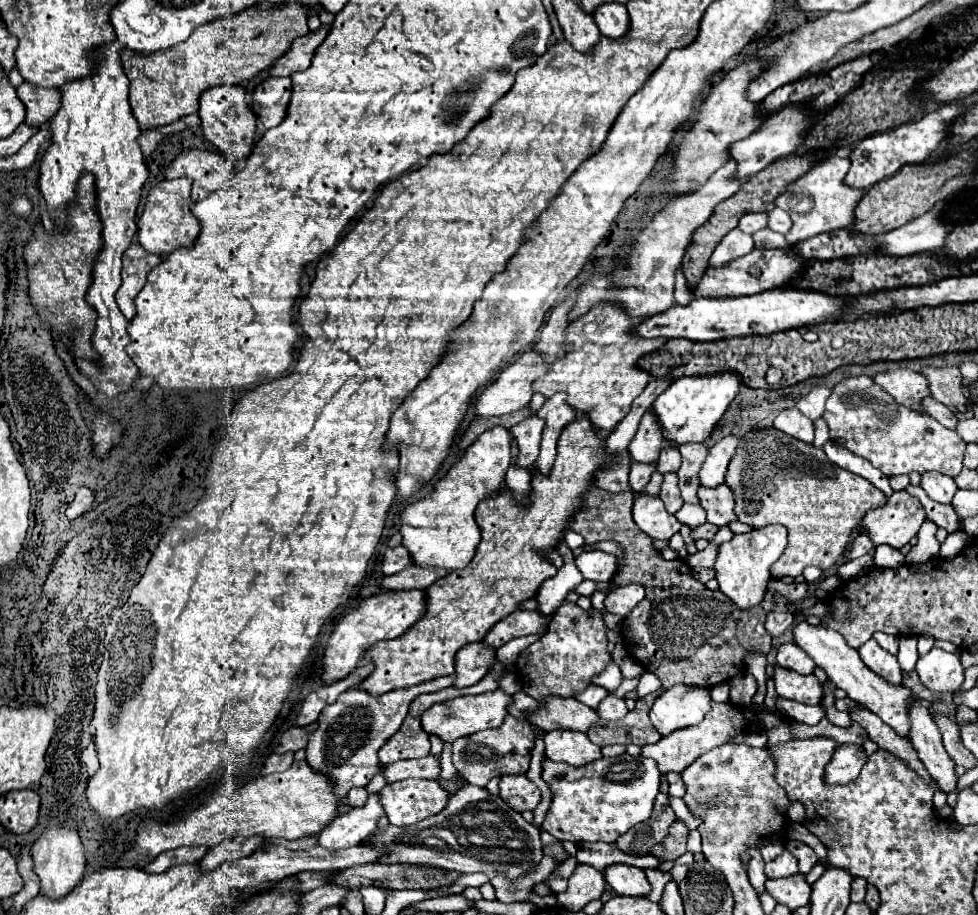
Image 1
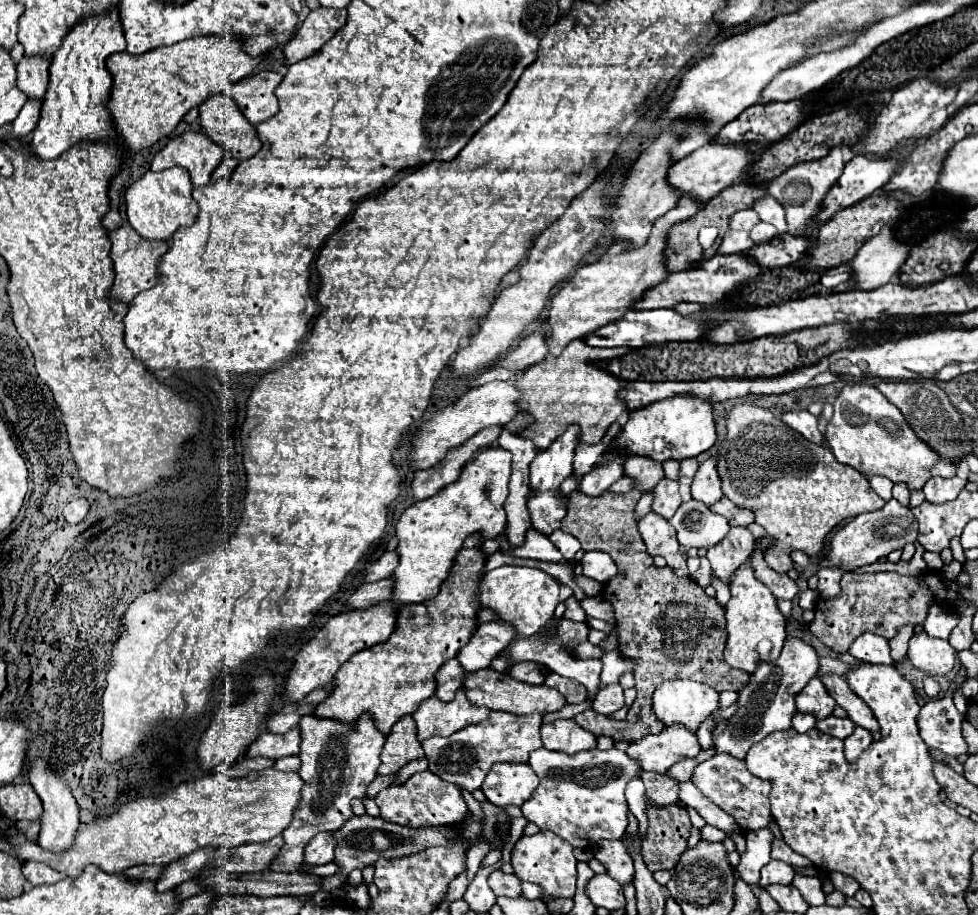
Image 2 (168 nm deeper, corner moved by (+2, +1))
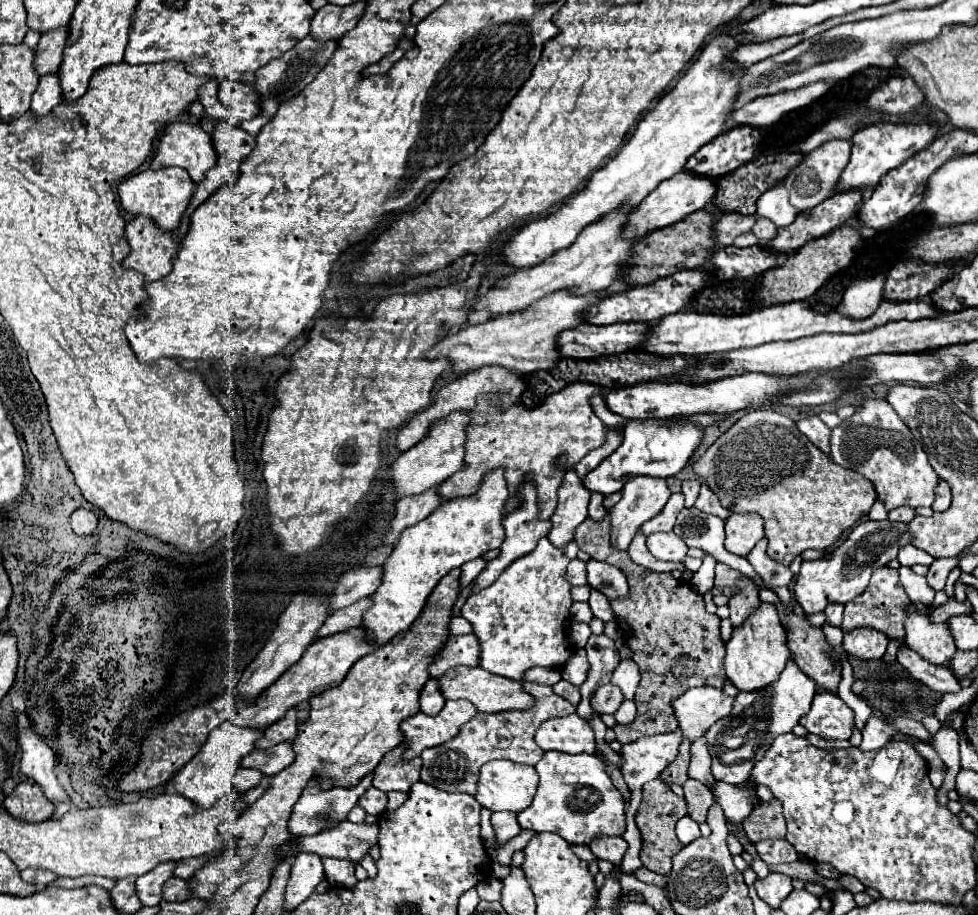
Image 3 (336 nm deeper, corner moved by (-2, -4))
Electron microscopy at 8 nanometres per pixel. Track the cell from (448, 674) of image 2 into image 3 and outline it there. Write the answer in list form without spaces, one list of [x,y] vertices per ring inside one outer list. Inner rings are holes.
[[[430,678],[426,682],[426,688],[422,688],[422,704],[420,704],[420,710],[434,716],[438,714],[442,708],[444,708],[444,694],[440,690],[440,680],[438,678]]]

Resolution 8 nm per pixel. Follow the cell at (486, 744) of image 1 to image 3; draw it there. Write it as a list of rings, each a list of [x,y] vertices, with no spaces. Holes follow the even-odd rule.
[[[522,682],[522,684],[524,684],[524,690],[536,698],[534,708],[524,710],[524,712],[512,710],[512,712],[498,712],[498,714],[476,714],[466,726],[462,726],[456,738],[440,746],[426,748],[420,754],[424,762],[420,780],[426,784],[432,784],[434,788],[446,790],[446,792],[466,792],[474,796],[478,790],[480,766],[490,760],[504,758],[504,760],[536,766],[536,762],[544,754],[544,750],[540,750],[538,744],[534,742],[534,734],[538,726],[544,720],[550,720],[556,716],[568,716],[576,708],[570,702],[566,702],[562,696],[554,694],[550,686],[540,686],[540,684],[530,684],[530,682]]]

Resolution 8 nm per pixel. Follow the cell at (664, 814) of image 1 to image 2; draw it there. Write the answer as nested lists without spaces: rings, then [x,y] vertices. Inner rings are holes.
[[[642,771],[642,781],[646,785],[648,797],[664,807],[670,803],[678,801],[678,781],[672,779],[668,773],[652,773],[652,771]]]

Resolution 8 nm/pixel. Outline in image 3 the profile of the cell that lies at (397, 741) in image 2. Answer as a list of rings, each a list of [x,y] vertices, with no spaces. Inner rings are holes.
[[[402,742],[396,748],[392,748],[382,758],[382,762],[376,766],[372,784],[378,790],[382,790],[382,792],[390,792],[390,790],[408,792],[410,786],[420,780],[422,760],[420,758],[404,760],[404,752],[406,752],[406,744]]]

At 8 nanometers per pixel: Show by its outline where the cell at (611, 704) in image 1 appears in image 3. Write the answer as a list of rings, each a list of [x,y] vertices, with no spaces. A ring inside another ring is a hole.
[[[604,684],[592,696],[592,710],[598,714],[614,714],[622,702],[624,696],[620,688],[616,688],[614,684]]]

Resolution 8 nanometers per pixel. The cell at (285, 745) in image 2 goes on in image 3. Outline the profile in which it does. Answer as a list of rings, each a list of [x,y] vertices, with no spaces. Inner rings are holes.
[[[280,742],[270,750],[256,748],[250,756],[242,758],[242,768],[258,768],[264,774],[278,774],[294,762],[294,752],[290,742]]]

